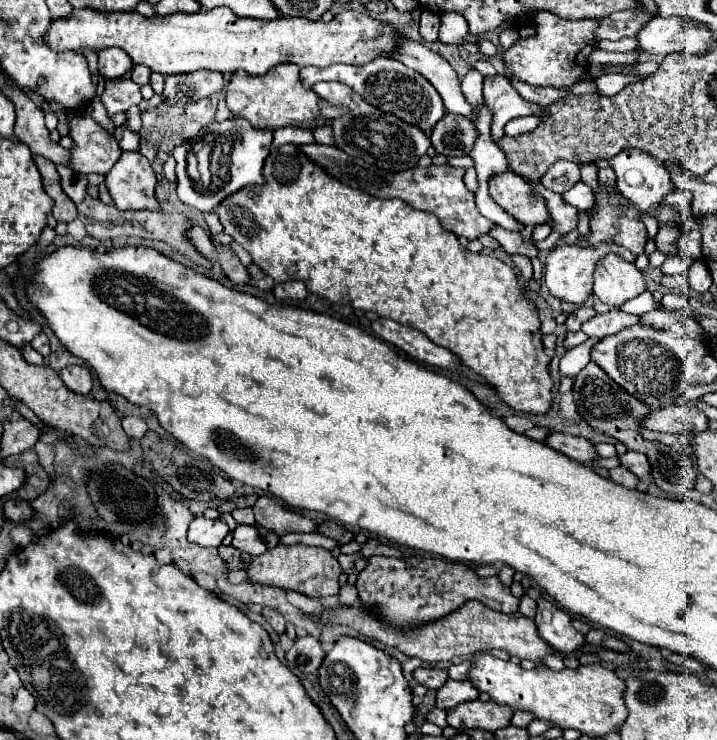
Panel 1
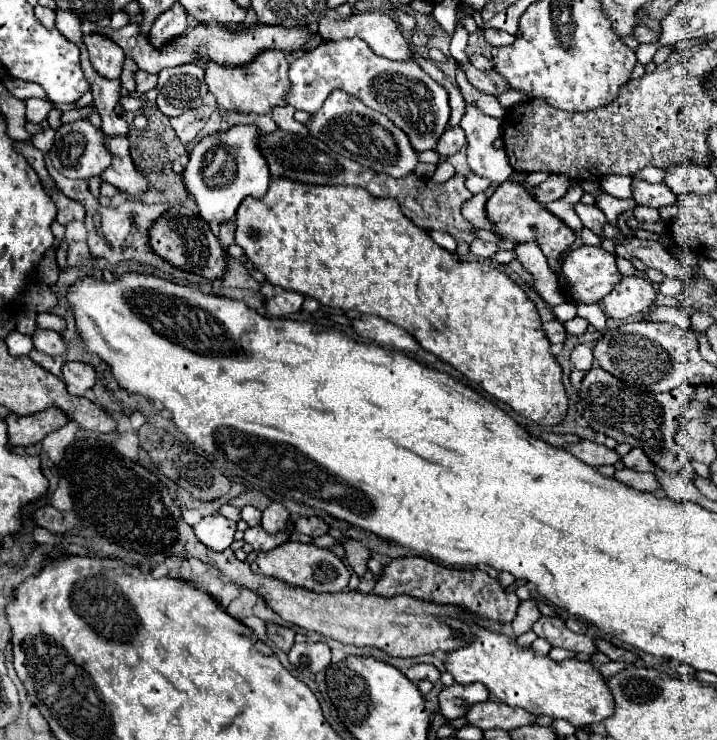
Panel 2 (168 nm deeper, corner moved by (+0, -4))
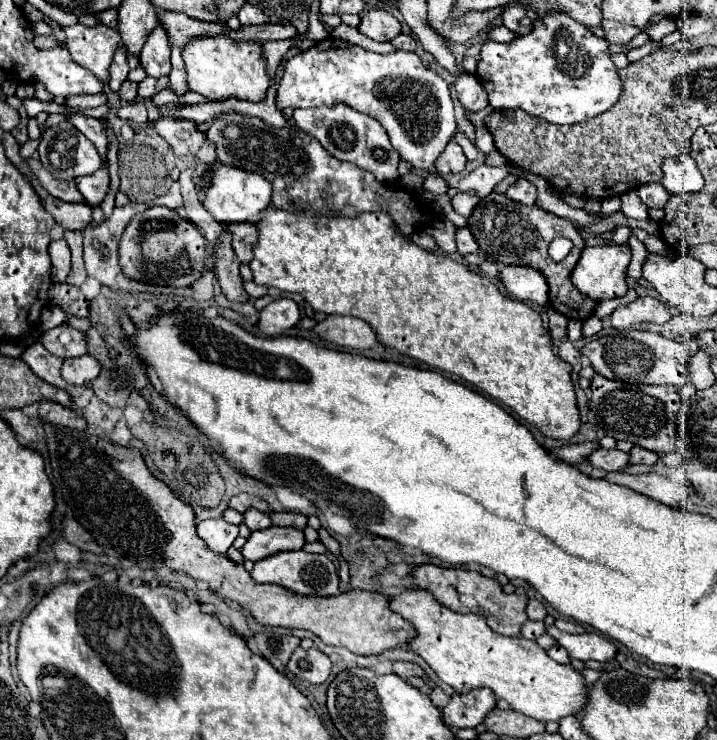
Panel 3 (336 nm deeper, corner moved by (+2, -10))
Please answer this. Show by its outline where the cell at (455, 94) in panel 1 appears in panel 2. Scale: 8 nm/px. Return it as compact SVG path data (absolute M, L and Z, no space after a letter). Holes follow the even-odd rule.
M364 12L354 14L350 20L342 18L322 18L318 34L324 40L342 40L342 38L362 38L374 54L388 60L406 60L412 50L404 40L402 32L388 14L382 12Z

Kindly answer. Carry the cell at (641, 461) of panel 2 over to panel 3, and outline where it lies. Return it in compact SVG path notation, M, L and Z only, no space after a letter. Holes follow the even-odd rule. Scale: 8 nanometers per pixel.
M632 448L630 450L630 462L632 464L648 464L648 466L654 466L658 460L658 456L654 452L648 452L644 448Z

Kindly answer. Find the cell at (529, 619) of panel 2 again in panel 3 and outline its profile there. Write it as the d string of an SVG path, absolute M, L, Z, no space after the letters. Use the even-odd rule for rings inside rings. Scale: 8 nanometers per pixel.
M530 600L528 606L526 606L526 614L528 614L528 620L544 620L544 616L548 614L544 604L538 602L538 600Z

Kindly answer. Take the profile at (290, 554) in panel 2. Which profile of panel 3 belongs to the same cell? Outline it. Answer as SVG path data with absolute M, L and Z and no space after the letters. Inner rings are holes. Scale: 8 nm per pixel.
M292 550L292 552L278 552L272 554L260 562L254 564L252 568L252 578L260 584L266 582L274 582L280 584L296 594L304 594L304 596L336 596L340 578L338 578L338 570L332 562L332 558L328 554L310 554L304 550Z

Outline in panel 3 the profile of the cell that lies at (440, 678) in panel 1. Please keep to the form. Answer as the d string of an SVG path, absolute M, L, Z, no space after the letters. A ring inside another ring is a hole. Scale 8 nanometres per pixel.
M394 662L394 674L398 674L404 680L408 680L412 676L424 678L424 670L418 664L412 664L412 662Z

